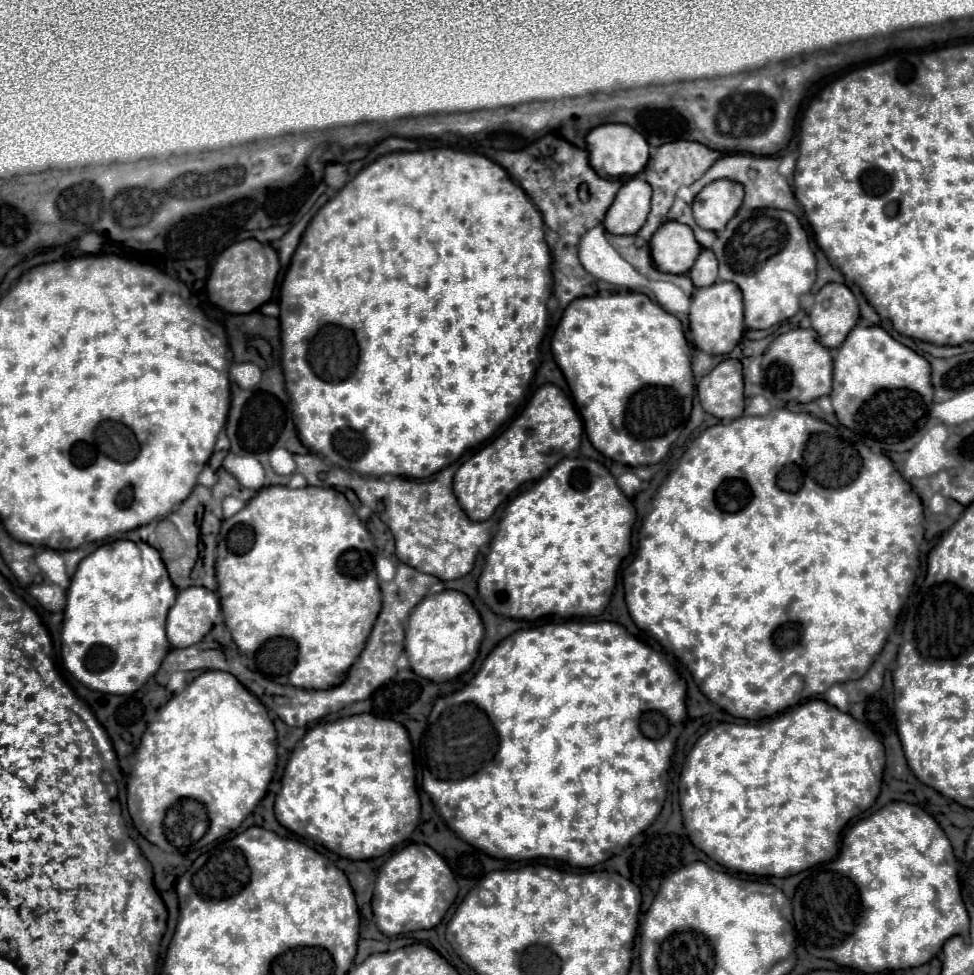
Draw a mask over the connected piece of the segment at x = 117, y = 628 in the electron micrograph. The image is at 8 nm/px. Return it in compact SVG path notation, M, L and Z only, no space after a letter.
M116 540L116 542L110 542L110 544L104 544L100 546L96 552L92 552L90 556L86 556L78 568L76 568L76 574L72 576L72 582L70 582L70 588L67 590L67 602L64 610L64 619L62 622L62 662L64 666L68 668L68 672L80 680L84 686L88 686L90 690L98 690L98 692L104 692L104 694L132 694L136 690L140 690L146 680L158 672L164 656L168 654L170 650L170 644L166 640L166 630L164 630L164 624L166 624L166 614L170 610L170 606L174 604L174 598L176 598L176 588L174 584L170 582L168 578L168 572L164 562L161 559L159 552L146 543L134 543L130 540Z

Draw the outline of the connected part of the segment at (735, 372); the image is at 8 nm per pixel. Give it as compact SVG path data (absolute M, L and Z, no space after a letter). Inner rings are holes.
M722 360L698 384L698 398L702 408L720 418L734 420L744 412L744 382L740 360Z

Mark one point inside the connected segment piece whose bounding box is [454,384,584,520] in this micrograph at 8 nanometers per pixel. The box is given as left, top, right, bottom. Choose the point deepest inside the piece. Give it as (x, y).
(549, 430)

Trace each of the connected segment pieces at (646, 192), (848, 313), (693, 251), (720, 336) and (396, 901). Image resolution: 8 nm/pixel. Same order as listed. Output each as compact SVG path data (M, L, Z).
M640 176L628 178L606 212L604 228L610 234L636 234L650 212L652 188Z
M826 284L816 296L810 310L812 328L826 348L838 348L858 322L856 296L844 284Z
M668 220L664 222L656 232L654 236L650 238L650 252L652 252L652 260L656 264L656 268L660 272L668 272L668 274L686 274L694 260L698 258L702 246L696 242L694 238L694 232L690 226L686 224L680 224L680 222L674 222L674 220Z
M714 282L710 288L696 288L690 306L690 332L696 348L706 354L730 354L744 334L742 292L736 284Z
M408 843L402 850L394 852L378 872L372 898L376 926L386 936L434 928L454 904L456 894L458 884L444 858L426 844Z

